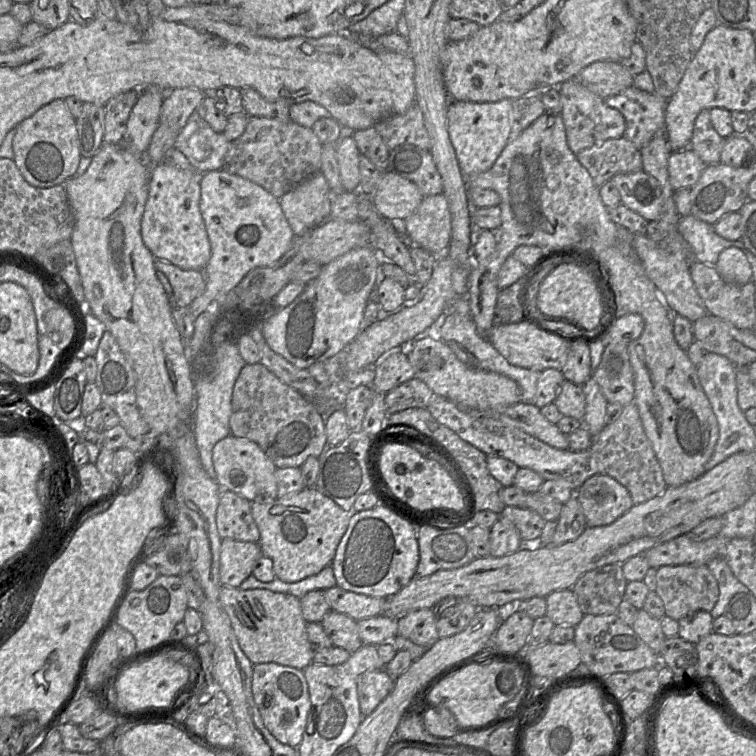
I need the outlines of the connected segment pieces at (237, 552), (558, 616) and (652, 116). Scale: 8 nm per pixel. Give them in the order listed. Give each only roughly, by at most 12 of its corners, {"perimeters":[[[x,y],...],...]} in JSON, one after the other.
{"perimeters":[[[222,539],[220,583],[239,588],[263,556],[259,543]],[[571,589],[545,597],[555,626],[577,626],[584,614]],[[634,85],[604,99],[638,150],[664,131],[667,101]]]}

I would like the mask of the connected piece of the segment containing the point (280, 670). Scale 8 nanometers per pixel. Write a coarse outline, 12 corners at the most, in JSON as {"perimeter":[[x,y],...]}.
{"perimeter":[[253,667],[265,727],[300,745],[311,700],[303,670]]}

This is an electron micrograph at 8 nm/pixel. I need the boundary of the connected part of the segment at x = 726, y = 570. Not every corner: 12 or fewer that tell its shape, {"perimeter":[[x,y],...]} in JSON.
{"perimeter":[[714,558],[707,564],[719,587],[718,600],[709,612],[725,614],[730,599],[749,589],[727,562]]}

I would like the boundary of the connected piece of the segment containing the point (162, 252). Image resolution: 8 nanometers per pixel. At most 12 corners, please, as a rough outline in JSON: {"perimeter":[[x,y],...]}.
{"perimeter":[[153,166],[141,237],[154,258],[202,270],[211,245],[201,174]]}

